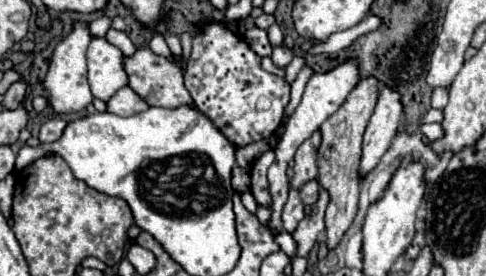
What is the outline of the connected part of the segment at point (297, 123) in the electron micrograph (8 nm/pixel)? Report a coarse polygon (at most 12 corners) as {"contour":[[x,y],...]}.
{"contour":[[358,61],[312,75],[274,147],[272,217],[282,233],[288,161],[360,81]]}

